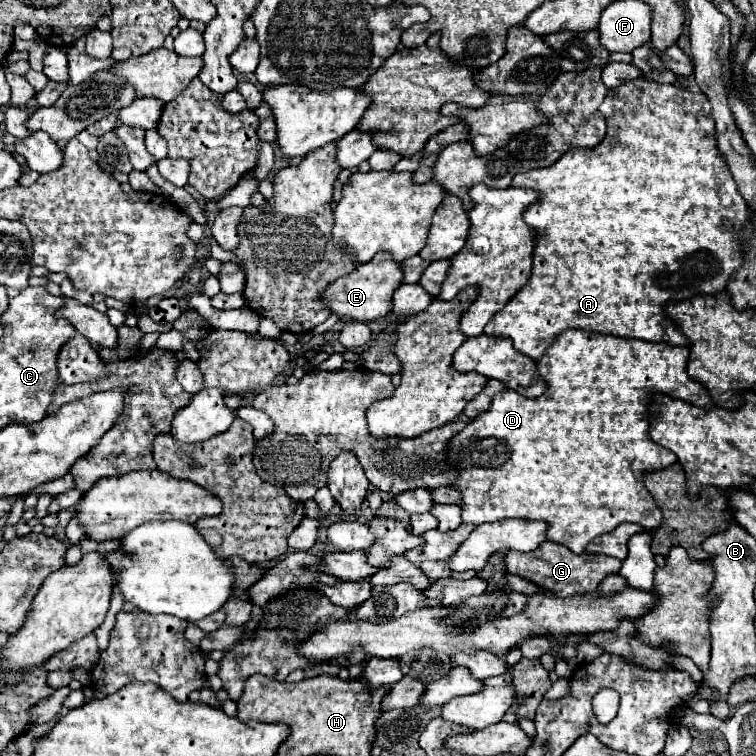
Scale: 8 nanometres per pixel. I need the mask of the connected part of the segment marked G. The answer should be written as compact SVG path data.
M545 541L541 549L535 549L533 553L517 553L513 549L505 551L505 567L507 573L519 575L543 589L549 589L557 597L573 597L573 595L585 595L597 591L597 585L607 577L609 573L617 573L621 569L621 561L609 555L589 555L589 553L573 553L571 549L565 549L557 545L555 541Z

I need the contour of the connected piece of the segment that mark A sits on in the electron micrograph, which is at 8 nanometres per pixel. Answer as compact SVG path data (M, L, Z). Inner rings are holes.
M639 77L637 81L627 81L625 85L619 85L615 89L609 89L605 101L599 107L599 113L607 121L607 133L605 139L593 147L593 149L569 149L567 153L561 155L557 163L545 169L535 169L531 173L517 173L511 181L511 187L525 187L525 189L535 189L539 193L539 199L525 207L523 219L533 231L535 237L535 251L533 251L533 269L527 285L515 293L505 307L485 325L483 333L489 337L511 337L513 347L537 361L545 349L553 343L553 339L569 329L585 329L585 331L595 331L595 333L605 333L605 335L617 335L617 337L635 337L635 339L645 339L645 341L663 341L671 343L671 335L681 337L681 345L687 345L689 341L677 333L673 321L663 313L663 307L669 301L681 301L687 297L693 297L697 293L719 293L725 289L729 277L733 275L733 269L741 265L741 251L739 245L735 243L733 231L745 225L747 221L747 203L739 195L737 185L729 173L729 167L725 165L717 141L715 141L715 121L711 119L711 105L709 99L703 93L693 93L689 89L677 87L677 85L661 85L655 81L647 81Z

